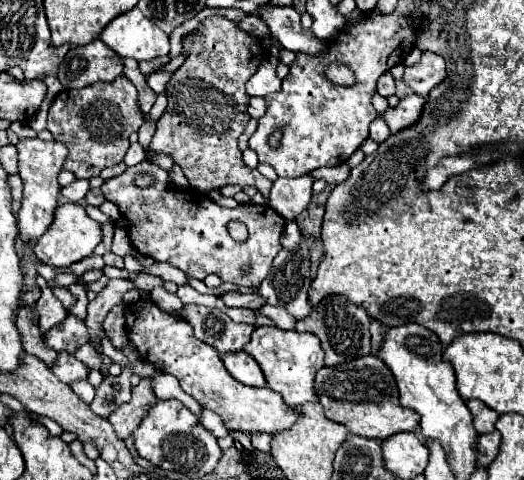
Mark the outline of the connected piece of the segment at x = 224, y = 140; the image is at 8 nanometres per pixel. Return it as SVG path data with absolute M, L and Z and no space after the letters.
M207 17L199 25L197 35L185 37L189 57L167 83L167 109L157 121L151 151L163 151L183 169L189 185L201 193L219 191L225 185L257 187L267 203L267 193L273 181L265 179L257 169L249 169L237 147L237 137L243 133L249 113L249 95L245 93L247 79L267 61L267 51L261 43L241 31L227 17Z

